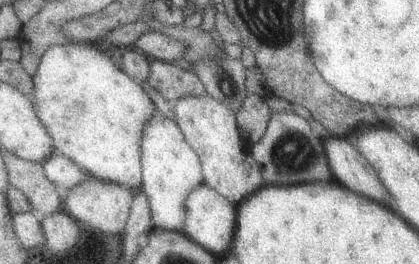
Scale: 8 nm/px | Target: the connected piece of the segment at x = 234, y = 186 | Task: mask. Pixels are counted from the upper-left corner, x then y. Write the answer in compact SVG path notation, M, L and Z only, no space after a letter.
M205 94L201 98L197 96L185 96L179 102L171 106L179 126L183 128L183 134L187 136L187 142L199 152L203 162L203 174L207 178L207 186L223 194L235 204L241 204L243 200L251 198L265 186L263 178L263 166L255 160L251 154L251 146L243 138L243 130L239 126L239 116L235 110L231 110L227 104L219 102L211 94Z

